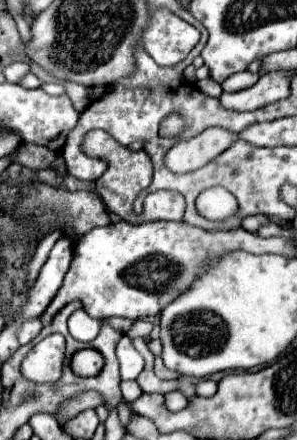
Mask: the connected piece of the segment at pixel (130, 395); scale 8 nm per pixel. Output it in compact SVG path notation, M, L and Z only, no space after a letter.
M121 381L121 391L123 391L123 397L125 401L135 401L137 397L141 397L141 387L135 383L135 381Z

